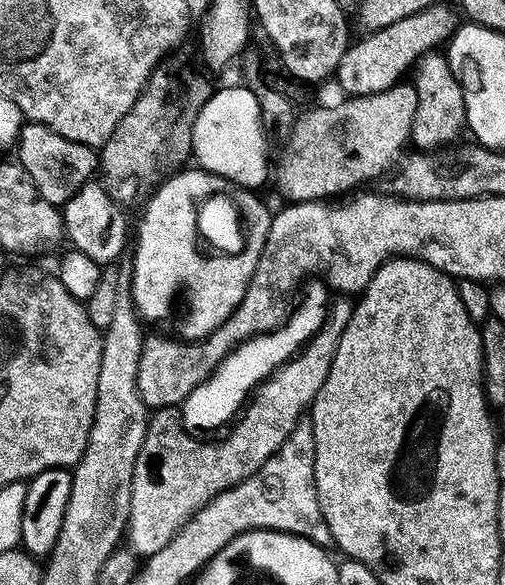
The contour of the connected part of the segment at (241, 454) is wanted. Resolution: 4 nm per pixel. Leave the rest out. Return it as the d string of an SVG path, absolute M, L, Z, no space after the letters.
M345 297L338 299L341 300L332 304L331 317L325 320L320 331L257 387L239 418L232 424L233 432L226 439L218 443L201 443L205 441L191 437L182 428L174 408L162 407L152 412L131 481L127 547L134 555L148 557L159 553L159 549L175 537L179 528L199 508L227 488L239 485L254 475L281 448L283 441L291 437L295 425L302 422L304 415L301 414L312 408L313 398L319 393L323 381L327 381L339 337L353 316L354 304L348 303Z

